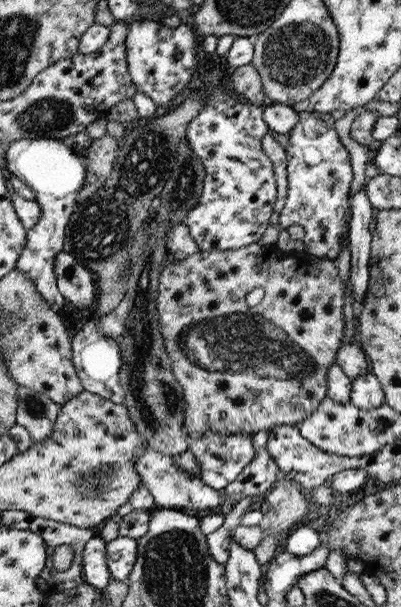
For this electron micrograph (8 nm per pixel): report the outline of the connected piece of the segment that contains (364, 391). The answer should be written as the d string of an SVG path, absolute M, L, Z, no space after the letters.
M369 371L351 379L350 404L356 409L374 409L383 404L383 391L380 382Z

